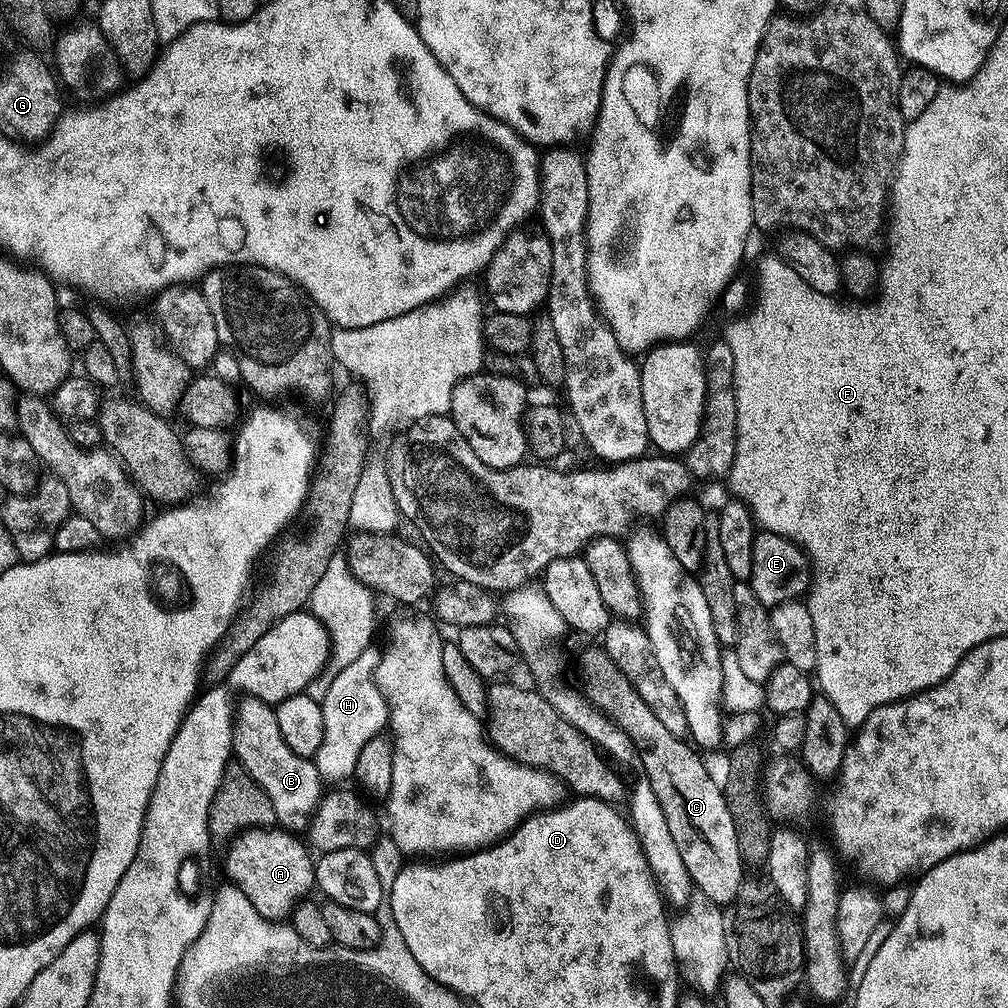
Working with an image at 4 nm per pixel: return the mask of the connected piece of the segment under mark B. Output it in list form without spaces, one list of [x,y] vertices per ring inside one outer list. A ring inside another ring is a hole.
[[[251,698],[235,711],[232,732],[232,751],[240,759],[243,771],[256,783],[274,806],[276,824],[291,834],[304,834],[312,825],[312,817],[320,805],[322,781],[315,763],[309,757],[294,754],[278,730],[275,707],[264,700]],[[302,832],[302,833],[298,833]]]

